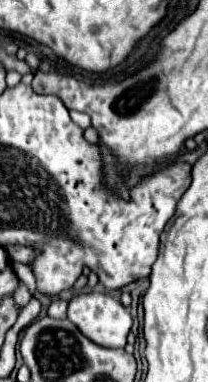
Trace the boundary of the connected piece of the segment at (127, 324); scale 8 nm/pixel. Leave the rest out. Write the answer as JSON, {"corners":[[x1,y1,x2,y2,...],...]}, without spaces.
{"corners":[[90,291,90,293,72,297,72,301,68,305,68,319,96,345,114,347,114,349,126,345,126,337,132,327,132,317,130,317,128,309,120,301,110,297,108,293,98,293,98,291]]}

